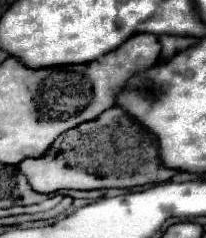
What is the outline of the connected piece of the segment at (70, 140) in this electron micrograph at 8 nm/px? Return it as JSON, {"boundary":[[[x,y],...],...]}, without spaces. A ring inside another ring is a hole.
{"boundary":[[[112,107],[104,111],[98,119],[86,121],[66,131],[44,157],[24,159],[18,167],[28,177],[32,189],[38,193],[54,193],[62,189],[130,189],[138,185],[164,183],[180,173],[162,165],[158,137],[122,107]]]}

